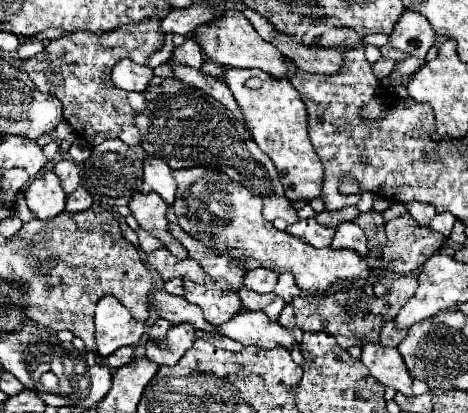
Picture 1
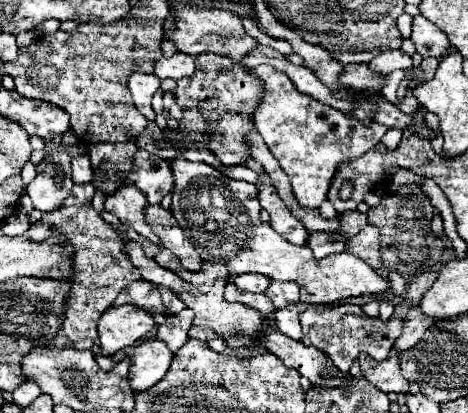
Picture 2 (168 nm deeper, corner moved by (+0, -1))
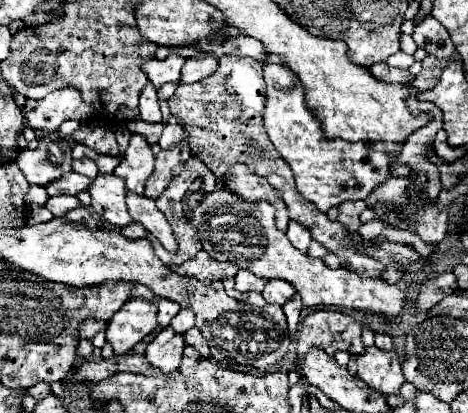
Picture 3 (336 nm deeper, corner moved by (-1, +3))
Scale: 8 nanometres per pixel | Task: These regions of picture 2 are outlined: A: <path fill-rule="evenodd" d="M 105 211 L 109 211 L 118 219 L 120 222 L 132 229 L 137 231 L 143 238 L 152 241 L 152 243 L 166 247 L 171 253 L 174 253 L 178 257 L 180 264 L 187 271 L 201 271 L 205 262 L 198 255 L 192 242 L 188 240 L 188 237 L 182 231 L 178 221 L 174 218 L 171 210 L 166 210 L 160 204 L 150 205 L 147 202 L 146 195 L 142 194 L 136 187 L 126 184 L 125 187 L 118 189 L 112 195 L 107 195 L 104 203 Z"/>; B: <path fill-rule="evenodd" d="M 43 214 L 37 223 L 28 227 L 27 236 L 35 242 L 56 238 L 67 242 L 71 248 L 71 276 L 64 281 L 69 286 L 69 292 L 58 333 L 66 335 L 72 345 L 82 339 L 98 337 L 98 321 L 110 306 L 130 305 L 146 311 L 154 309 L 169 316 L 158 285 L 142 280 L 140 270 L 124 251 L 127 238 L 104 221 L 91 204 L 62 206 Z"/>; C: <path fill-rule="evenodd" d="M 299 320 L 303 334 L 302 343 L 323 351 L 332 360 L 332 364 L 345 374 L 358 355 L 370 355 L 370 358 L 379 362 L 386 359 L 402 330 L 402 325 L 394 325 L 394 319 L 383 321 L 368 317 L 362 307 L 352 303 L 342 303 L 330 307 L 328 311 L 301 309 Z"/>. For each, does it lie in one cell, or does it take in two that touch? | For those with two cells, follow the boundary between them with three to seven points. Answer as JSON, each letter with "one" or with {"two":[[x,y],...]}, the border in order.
{"A":{"two":[[149,204],[145,208],[145,220],[151,230],[161,240],[162,246]]},"B":{"two":[[141,280],[135,280],[124,286],[113,300],[113,305]]},"C":"one"}

